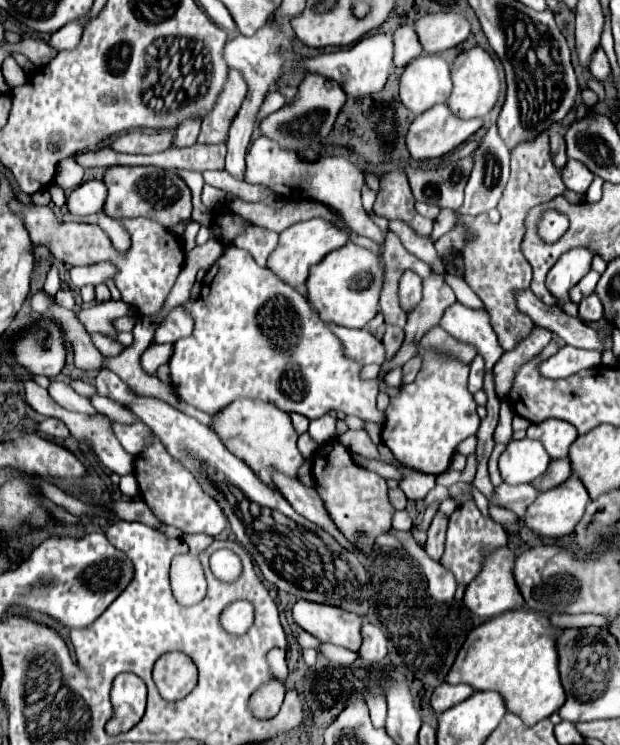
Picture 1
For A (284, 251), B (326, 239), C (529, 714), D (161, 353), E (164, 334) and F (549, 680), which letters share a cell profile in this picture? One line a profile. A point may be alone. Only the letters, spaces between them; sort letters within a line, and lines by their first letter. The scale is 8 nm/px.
A B
C F
D
E

